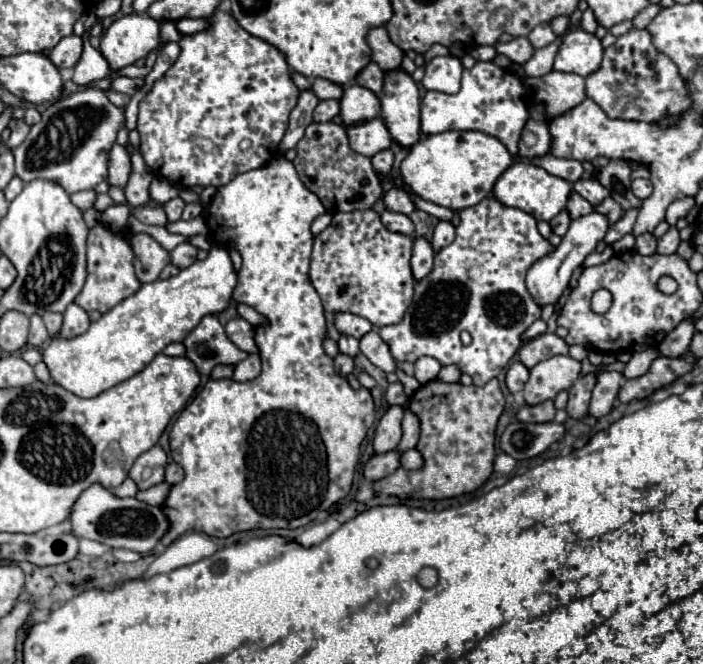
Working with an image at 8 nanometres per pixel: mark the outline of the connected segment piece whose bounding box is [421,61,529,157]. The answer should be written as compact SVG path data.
M481 61L475 63L473 69L463 71L459 93L447 95L439 91L427 91L421 103L421 131L425 135L445 133L449 129L459 129L459 131L475 129L497 137L513 157L517 157L519 137L527 119L529 119L529 107L525 101L523 81L515 73L495 63L481 63Z

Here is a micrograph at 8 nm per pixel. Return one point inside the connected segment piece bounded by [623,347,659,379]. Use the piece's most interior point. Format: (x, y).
(640, 360)

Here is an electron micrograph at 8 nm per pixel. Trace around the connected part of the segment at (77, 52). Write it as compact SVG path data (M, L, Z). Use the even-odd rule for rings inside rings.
M69 35L63 37L49 53L49 59L59 67L59 69L71 69L77 59L81 57L83 51L83 41L77 35Z

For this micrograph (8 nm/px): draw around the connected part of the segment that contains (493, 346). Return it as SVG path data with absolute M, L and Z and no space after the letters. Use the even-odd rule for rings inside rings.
M493 195L485 197L475 207L463 209L459 215L461 223L457 225L455 241L435 253L431 275L415 283L413 305L405 311L399 323L381 327L379 335L389 345L395 361L415 363L419 357L429 355L435 357L441 365L459 365L463 373L473 377L475 385L483 385L505 369L521 345L519 335L539 319L541 307L531 299L525 287L525 275L537 259L553 251L553 245L539 235L537 221L531 215L499 203ZM461 331L471 333L473 341L469 347L461 345Z

